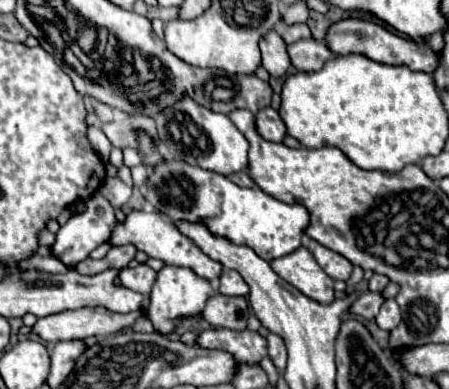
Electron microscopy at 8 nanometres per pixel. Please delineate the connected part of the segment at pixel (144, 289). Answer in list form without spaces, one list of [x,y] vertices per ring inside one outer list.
[[[138,264],[136,268],[122,268],[120,270],[120,280],[122,286],[148,296],[154,282],[156,282],[156,270],[152,270],[148,264]]]

